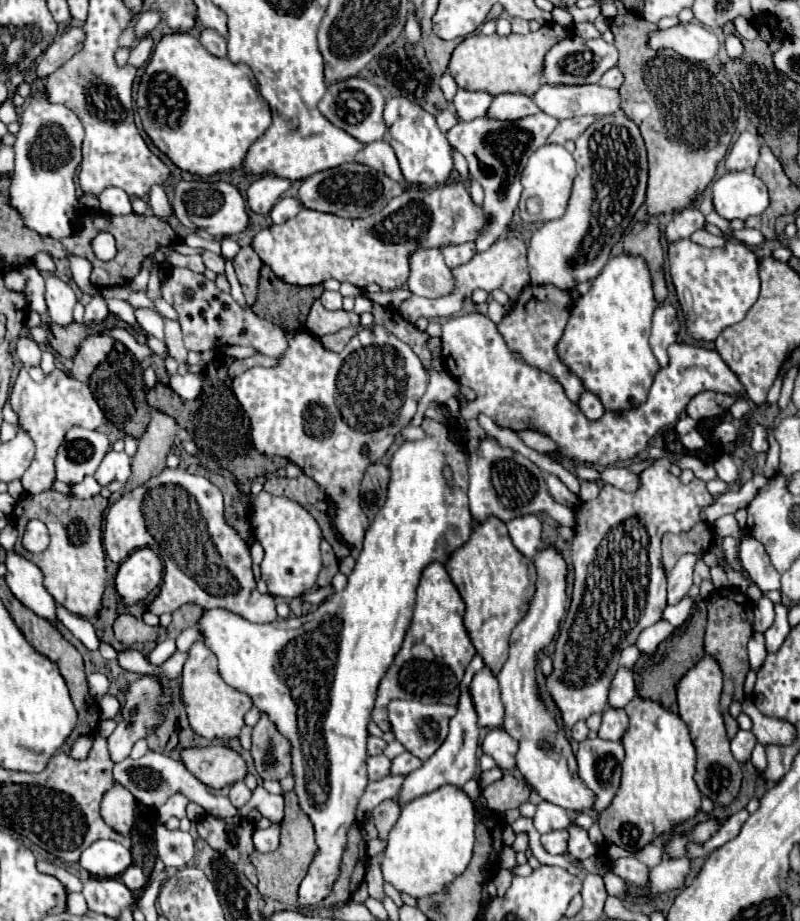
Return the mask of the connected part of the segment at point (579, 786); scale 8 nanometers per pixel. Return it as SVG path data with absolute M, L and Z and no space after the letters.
M555 548L539 550L533 562L537 568L537 590L525 618L511 634L509 658L497 676L501 684L501 700L505 706L503 728L519 742L517 768L531 784L531 788L551 804L557 804L565 810L583 812L593 808L593 792L585 786L585 782L581 782L571 746L565 738L559 738L561 730L557 728L553 714L547 712L547 708L537 698L535 682L535 656L553 640L555 632L559 630L559 622L565 616L567 564Z

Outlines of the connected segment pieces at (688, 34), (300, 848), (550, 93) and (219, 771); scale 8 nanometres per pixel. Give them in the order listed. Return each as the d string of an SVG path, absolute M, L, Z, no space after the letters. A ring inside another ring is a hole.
M677 24L669 30L653 30L649 32L649 48L663 50L671 48L687 60L711 60L719 50L719 40L713 32L703 28L701 24Z
M287 792L285 794L285 818L281 820L281 844L279 844L277 852L273 852L273 854L255 852L251 856L251 860L257 868L257 876L259 876L259 892L263 896L269 896L269 898L285 902L285 904L299 904L297 890L299 890L299 884L305 878L315 854L317 854L317 842L315 842L315 834L313 834L313 822L309 822L309 816L301 810L301 806L297 802L297 794Z
M541 84L533 100L545 114L557 120L585 114L605 116L619 110L617 90L609 90L599 84L585 84L585 86Z
M227 746L183 748L181 760L195 778L217 790L243 780L247 774L243 758Z

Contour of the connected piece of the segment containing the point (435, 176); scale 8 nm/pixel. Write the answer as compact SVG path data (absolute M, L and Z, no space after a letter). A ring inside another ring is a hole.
M391 98L385 104L385 122L387 122L387 142L397 154L403 176L409 182L417 182L423 188L443 186L453 172L453 148L447 136L439 130L435 118L423 108L411 104L407 98Z

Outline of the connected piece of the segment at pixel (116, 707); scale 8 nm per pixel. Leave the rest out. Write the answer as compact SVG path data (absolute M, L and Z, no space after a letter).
M105 694L103 700L99 702L101 708L101 718L115 718L121 712L121 702L113 694Z

